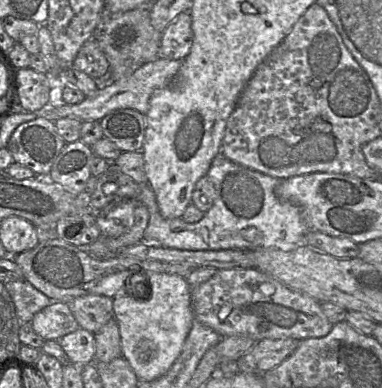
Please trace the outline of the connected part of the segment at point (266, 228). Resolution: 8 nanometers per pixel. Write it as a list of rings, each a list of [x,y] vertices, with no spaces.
[[[221,152],[214,157],[206,176],[213,183],[215,197],[211,208],[197,223],[186,223],[182,217],[162,217],[153,190],[148,183],[140,184],[137,200],[147,207],[150,214],[144,235],[153,239],[153,246],[191,251],[257,248],[288,251],[303,244],[309,229],[302,218],[300,208],[280,200],[274,192],[283,179],[234,163]]]

